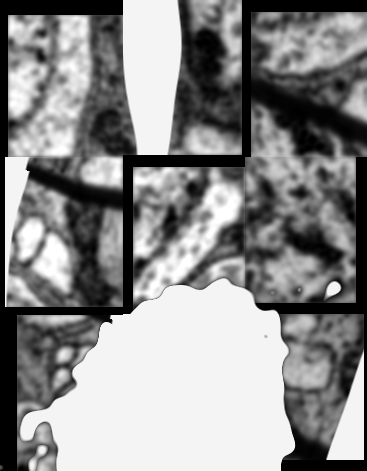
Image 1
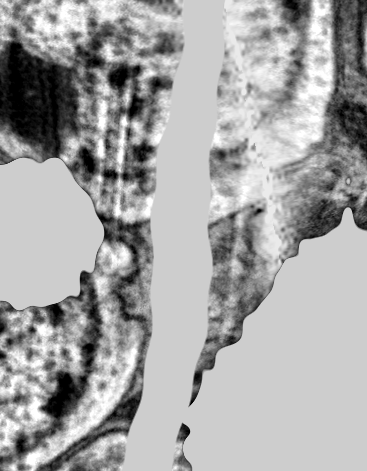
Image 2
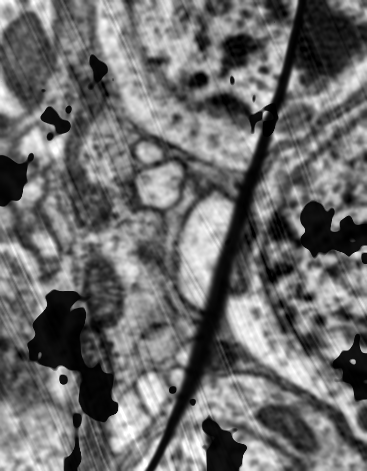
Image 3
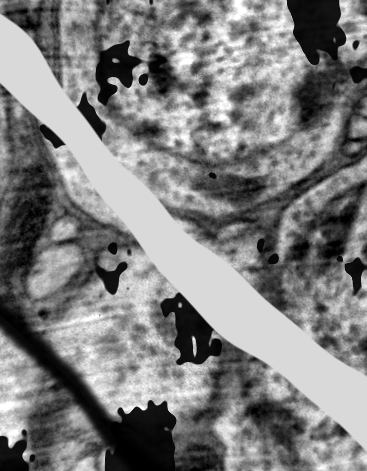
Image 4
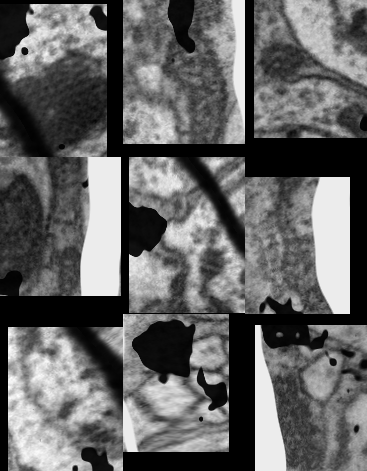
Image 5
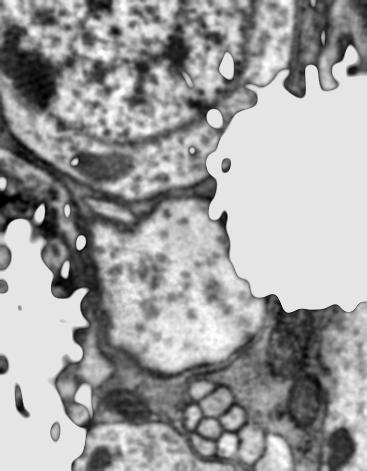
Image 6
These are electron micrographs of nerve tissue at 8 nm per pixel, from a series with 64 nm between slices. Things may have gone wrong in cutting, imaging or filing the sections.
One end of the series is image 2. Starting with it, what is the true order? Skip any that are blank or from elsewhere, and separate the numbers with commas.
2, 5, 3, 1, 6, 4

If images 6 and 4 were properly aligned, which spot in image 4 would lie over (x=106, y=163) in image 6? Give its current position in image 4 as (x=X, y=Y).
(x=239, y=187)

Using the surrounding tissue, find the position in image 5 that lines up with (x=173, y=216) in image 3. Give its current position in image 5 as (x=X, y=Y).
(x=321, y=405)

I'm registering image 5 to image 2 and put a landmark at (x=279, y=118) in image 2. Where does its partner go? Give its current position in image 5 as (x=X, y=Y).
(x=53, y=438)

